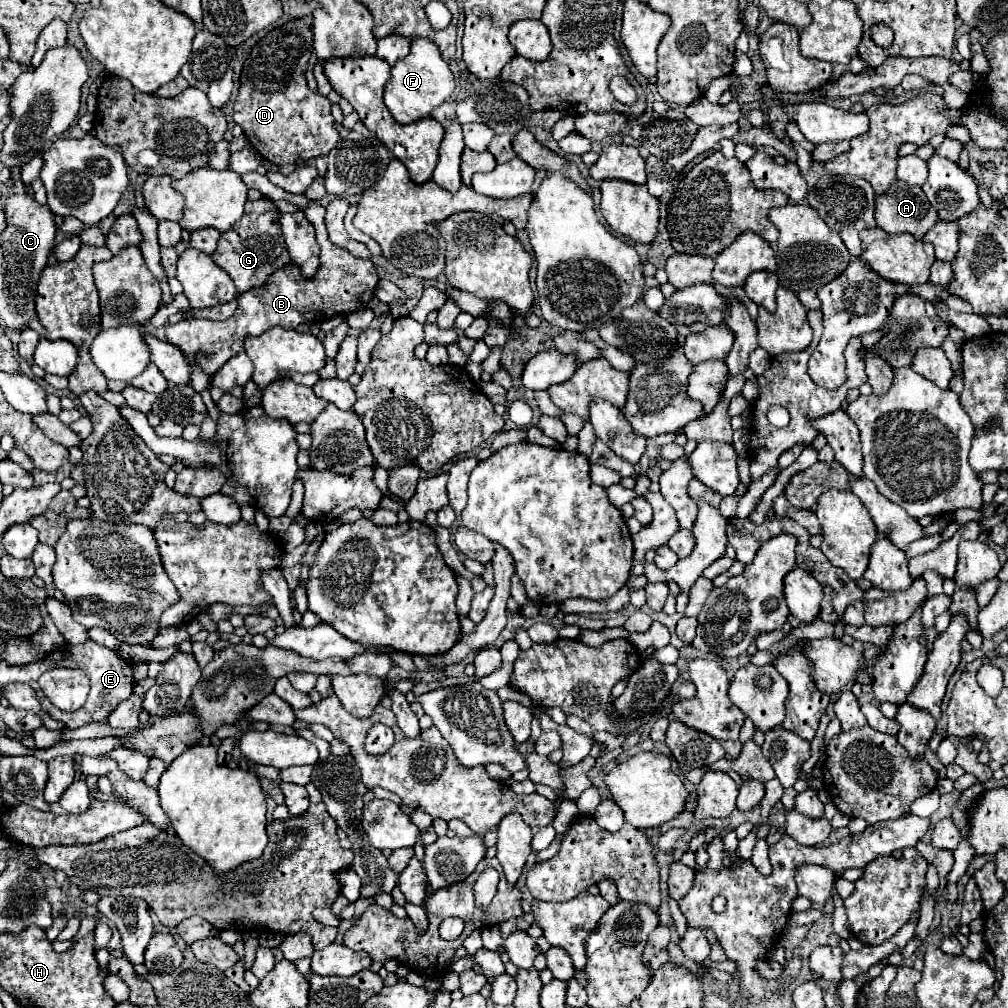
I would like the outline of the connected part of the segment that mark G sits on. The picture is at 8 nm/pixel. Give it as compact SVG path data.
M268 198L262 200L248 200L248 204L244 206L246 214L240 222L234 224L234 228L230 228L228 232L224 232L218 240L218 248L212 254L212 260L228 272L228 276L234 280L238 292L246 292L254 286L260 286L266 282L266 278L276 272L278 268L282 268L284 264L290 262L288 256L288 248L282 240L282 230L280 230L280 212L276 210L274 202Z

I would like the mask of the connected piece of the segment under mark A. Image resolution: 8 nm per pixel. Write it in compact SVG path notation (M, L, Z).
M896 180L886 194L876 196L876 224L888 234L908 232L920 240L936 222L938 212L936 208L932 208L932 204L928 204L928 198L924 196L924 190L920 186L910 186L902 180Z

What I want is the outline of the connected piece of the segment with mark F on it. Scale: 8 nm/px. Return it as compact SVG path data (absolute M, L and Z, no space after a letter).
M416 38L412 40L410 54L392 66L392 76L384 88L384 104L394 116L394 120L398 120L400 124L410 124L430 116L434 108L438 108L446 102L446 98L450 98L454 88L454 76L448 64L440 58L436 44L428 38Z

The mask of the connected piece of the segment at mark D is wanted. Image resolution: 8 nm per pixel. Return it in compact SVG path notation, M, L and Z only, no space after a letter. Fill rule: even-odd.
M294 18L282 24L280 28L270 30L250 52L250 56L244 62L242 76L240 76L240 92L234 102L234 122L242 126L246 138L250 140L252 148L266 160L274 164L300 164L310 158L318 158L326 152L330 152L336 146L336 140L340 140L334 118L330 114L330 100L308 90L304 72L308 68L308 60L312 56L312 28L304 18Z

